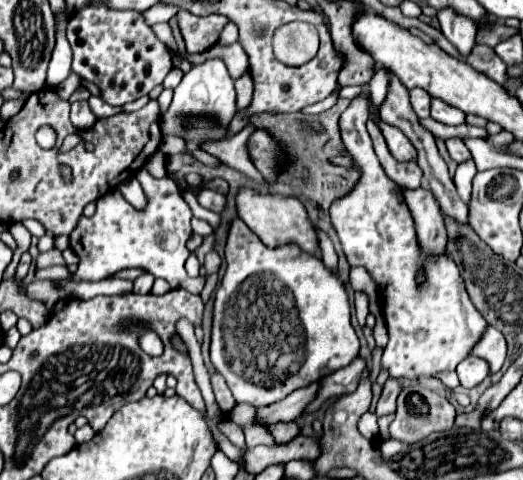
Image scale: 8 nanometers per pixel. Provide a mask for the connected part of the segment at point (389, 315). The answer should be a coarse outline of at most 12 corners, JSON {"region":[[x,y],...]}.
{"region":[[366,96],[338,120],[362,178],[332,204],[380,288],[380,368],[430,390],[488,324],[450,256],[422,254],[372,150]]}

